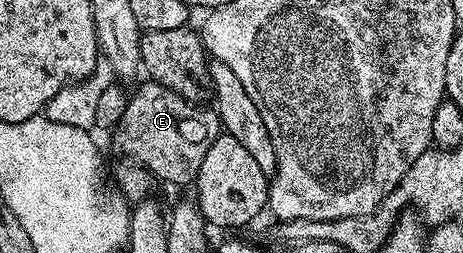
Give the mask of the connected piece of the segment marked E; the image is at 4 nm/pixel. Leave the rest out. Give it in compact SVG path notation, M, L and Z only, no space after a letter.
M149 79L143 82L135 93L129 94L126 110L113 134L121 156L145 167L159 182L197 182L200 163L204 163L208 147L212 147L220 132L218 114L205 104L185 101L160 83Z

